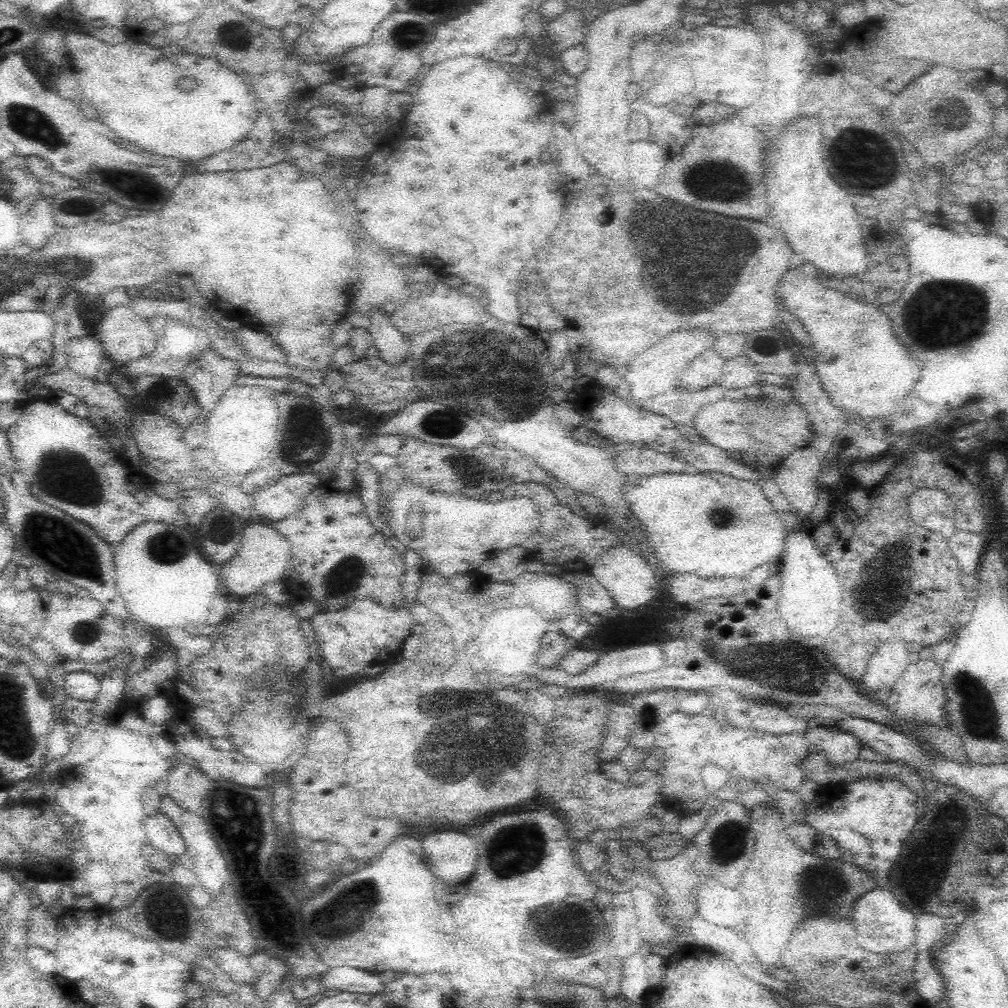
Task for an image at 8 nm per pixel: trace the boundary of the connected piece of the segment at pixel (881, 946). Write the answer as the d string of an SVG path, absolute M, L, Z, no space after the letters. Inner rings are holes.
M888 888L872 889L860 896L853 906L850 921L856 926L856 940L868 952L900 952L916 942L917 914L906 910L906 906L894 894L896 892L888 892Z

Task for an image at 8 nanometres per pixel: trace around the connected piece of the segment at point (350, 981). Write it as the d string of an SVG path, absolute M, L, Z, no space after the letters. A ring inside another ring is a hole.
M338 966L329 968L320 975L323 989L335 992L351 992L356 994L380 994L384 992L384 983L378 973Z

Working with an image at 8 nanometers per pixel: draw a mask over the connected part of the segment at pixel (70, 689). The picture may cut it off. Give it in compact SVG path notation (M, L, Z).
M69 667L63 680L63 691L71 698L94 702L100 693L100 680L91 668Z

